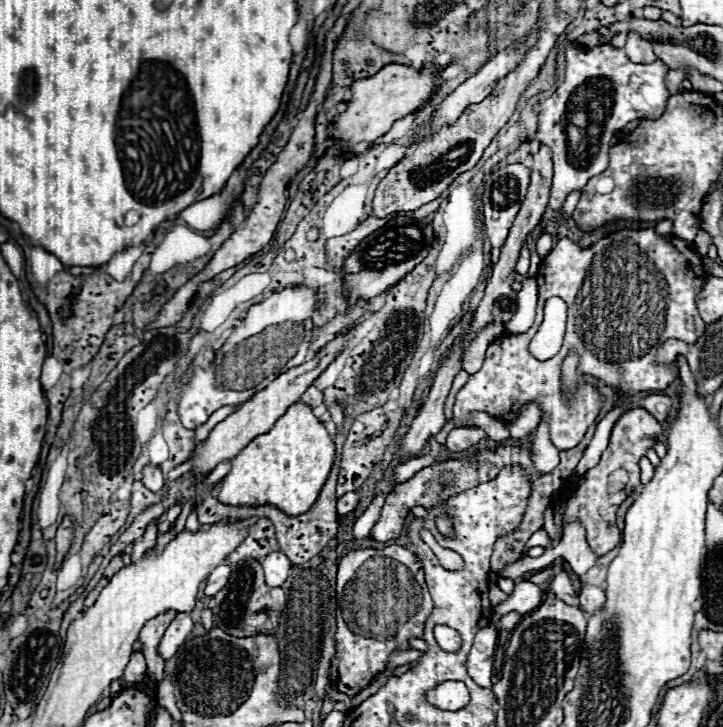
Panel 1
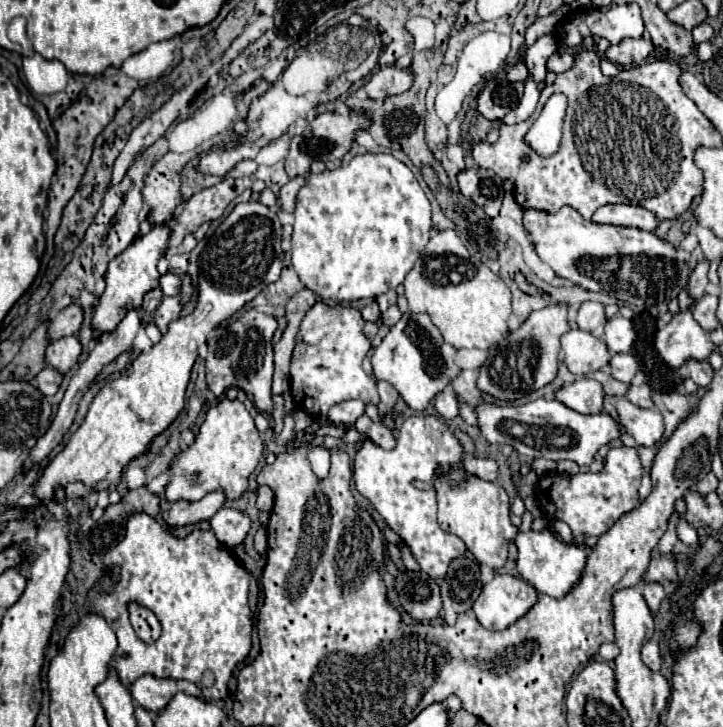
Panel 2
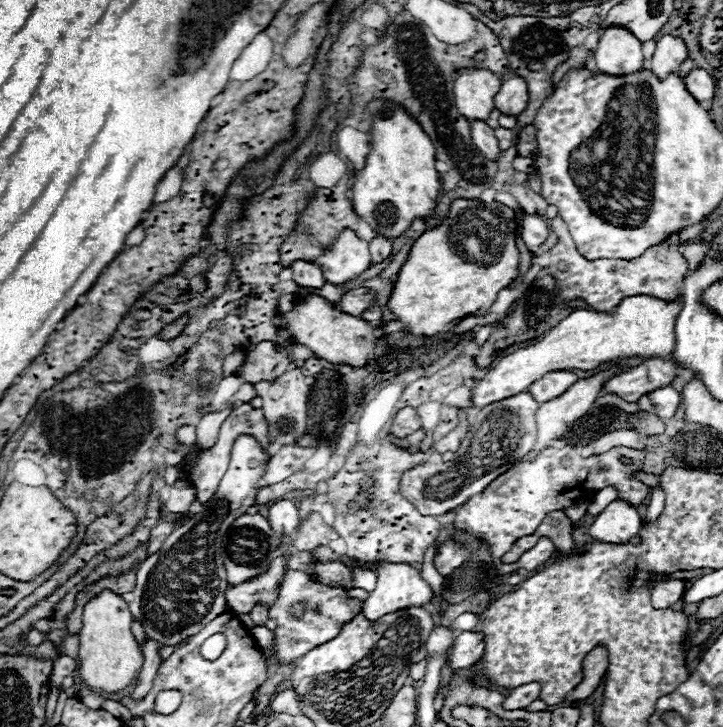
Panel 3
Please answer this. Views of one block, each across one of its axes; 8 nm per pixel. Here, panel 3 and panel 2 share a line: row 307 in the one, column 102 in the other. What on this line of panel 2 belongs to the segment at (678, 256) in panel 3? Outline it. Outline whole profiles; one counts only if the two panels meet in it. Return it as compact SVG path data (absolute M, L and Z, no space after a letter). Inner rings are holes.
M138 512L130 516L126 524L126 538L114 546L106 556L104 556L106 566L118 566L120 568L120 580L114 584L112 592L100 592L100 590L90 590L88 592L88 602L84 604L86 614L100 614L108 626L116 632L118 636L118 648L110 660L110 668L116 670L118 680L130 688L140 676L152 674L156 678L176 678L176 680L188 680L200 686L200 678L206 670L214 672L216 682L212 688L204 688L202 696L206 700L222 700L226 692L226 684L232 678L234 668L246 660L250 648L252 648L252 612L248 606L248 592L250 592L250 572L244 568L244 564L232 554L230 548L218 542L214 536L212 528L210 530L192 530L188 536L178 538L174 536L166 526L162 526L158 520L152 516ZM136 600L150 608L156 618L162 624L162 634L160 640L154 644L142 642L130 620L128 620L128 610L126 602Z

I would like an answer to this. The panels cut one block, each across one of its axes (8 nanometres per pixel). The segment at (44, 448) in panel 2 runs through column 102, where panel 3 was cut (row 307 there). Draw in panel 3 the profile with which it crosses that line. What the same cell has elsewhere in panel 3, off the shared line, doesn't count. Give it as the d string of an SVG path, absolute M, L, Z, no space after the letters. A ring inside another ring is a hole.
M356 288L346 292L334 308L352 316L360 316L368 306L372 306L372 302L374 302L374 296L368 288Z

